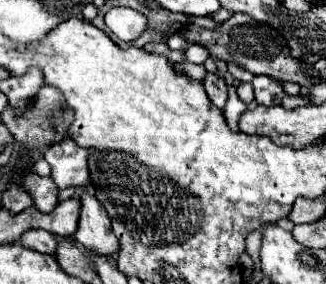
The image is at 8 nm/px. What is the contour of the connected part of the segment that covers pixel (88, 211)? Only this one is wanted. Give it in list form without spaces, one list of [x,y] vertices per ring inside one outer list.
[[[87,186],[75,188],[79,202],[81,202],[81,216],[79,228],[75,232],[75,240],[93,252],[103,254],[117,254],[119,240],[111,230],[111,218],[107,216],[105,208],[99,204],[95,196],[87,192]]]

